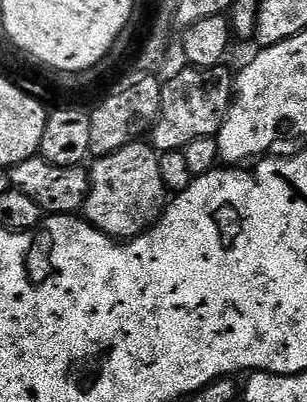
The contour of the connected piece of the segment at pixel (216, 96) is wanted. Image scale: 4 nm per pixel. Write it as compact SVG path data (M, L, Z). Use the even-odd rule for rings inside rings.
M227 66L213 68L184 67L184 72L179 72L171 81L162 85L161 106L159 116L155 120L149 133L149 143L156 152L182 152L197 138L206 136L218 137L221 126L225 122L227 112L231 109L231 97L233 95L233 72Z

